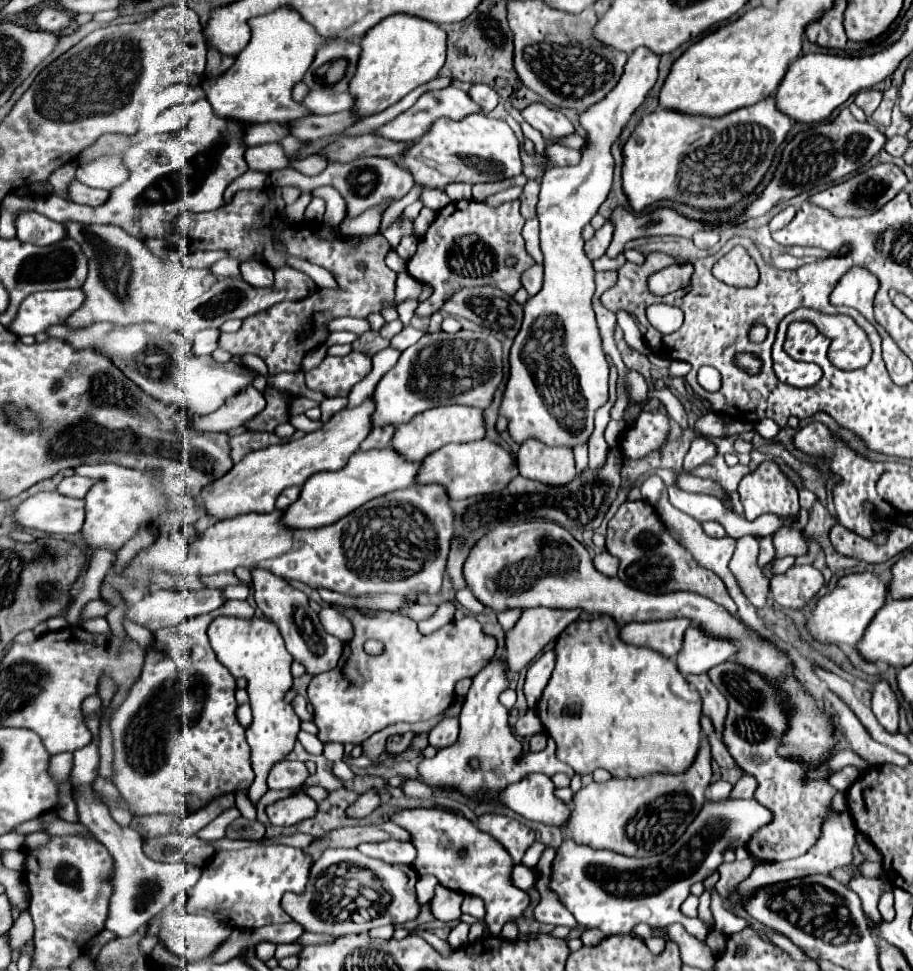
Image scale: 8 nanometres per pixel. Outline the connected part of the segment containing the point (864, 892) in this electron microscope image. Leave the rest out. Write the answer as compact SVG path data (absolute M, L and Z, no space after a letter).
M858 875L856 879L852 879L848 883L848 887L862 899L862 907L864 907L864 915L868 917L870 925L872 927L878 927L882 923L882 917L880 917L880 911L878 911L878 901L880 901L880 895L886 893L886 891L892 891L890 883L882 877L878 879L868 879L868 877L862 877Z

